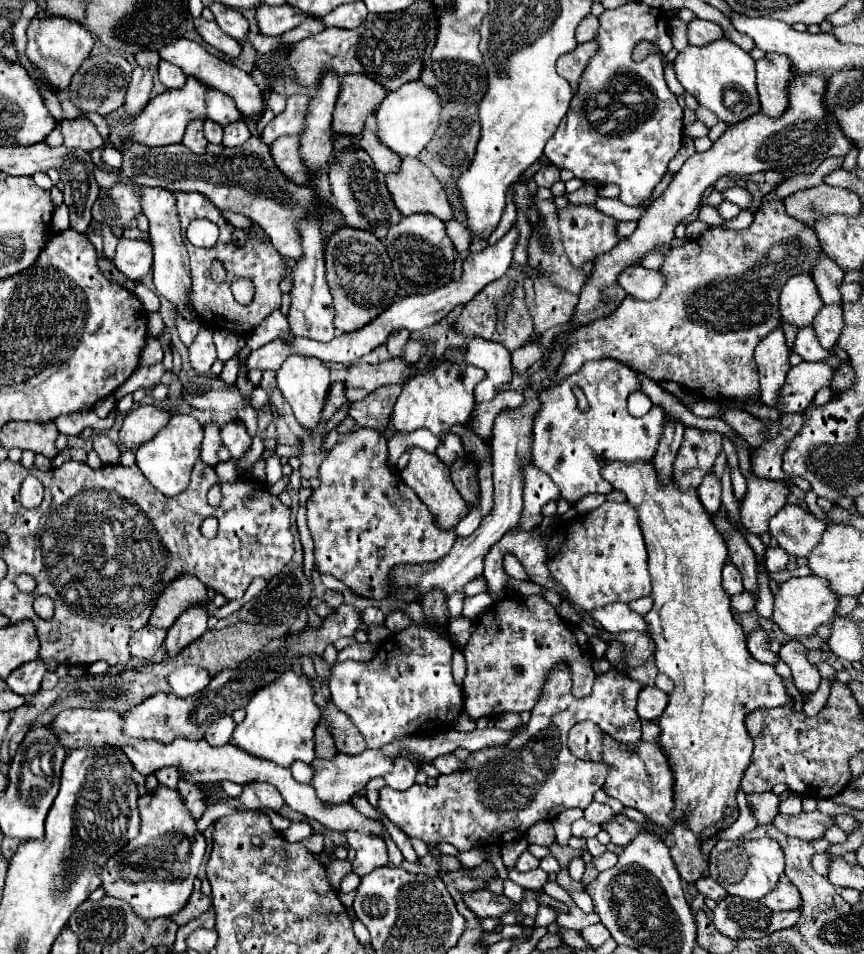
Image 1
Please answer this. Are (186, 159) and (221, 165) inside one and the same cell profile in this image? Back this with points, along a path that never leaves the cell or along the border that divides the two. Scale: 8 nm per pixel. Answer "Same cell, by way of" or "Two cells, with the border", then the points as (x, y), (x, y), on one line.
Same cell, by way of (189, 160)

